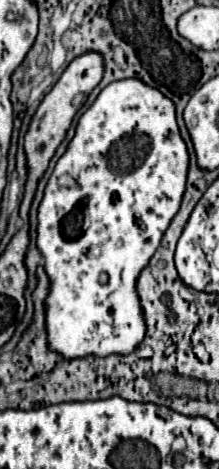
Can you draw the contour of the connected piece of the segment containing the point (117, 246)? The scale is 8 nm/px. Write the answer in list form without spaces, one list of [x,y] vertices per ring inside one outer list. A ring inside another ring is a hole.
[[[124,78],[118,82],[108,84],[98,98],[94,100],[94,104],[80,116],[78,126],[76,126],[76,134],[66,150],[66,154],[58,160],[52,178],[44,190],[44,200],[38,208],[38,248],[42,252],[42,256],[46,258],[46,272],[52,280],[52,292],[48,296],[48,312],[46,312],[46,324],[48,324],[48,344],[54,352],[62,354],[64,358],[80,358],[80,356],[88,356],[88,354],[96,354],[96,356],[108,356],[108,354],[128,354],[132,352],[138,342],[144,338],[146,332],[146,324],[142,320],[142,308],[138,302],[138,294],[136,294],[136,278],[140,274],[140,270],[148,264],[148,260],[152,258],[152,254],[156,252],[166,228],[170,226],[170,220],[176,216],[180,204],[182,204],[182,196],[186,190],[186,176],[188,176],[188,148],[182,140],[178,122],[176,122],[176,106],[170,98],[166,98],[160,90],[144,84],[138,78]],[[90,246],[100,246],[100,254],[96,258],[88,258],[86,252],[90,250]]]

